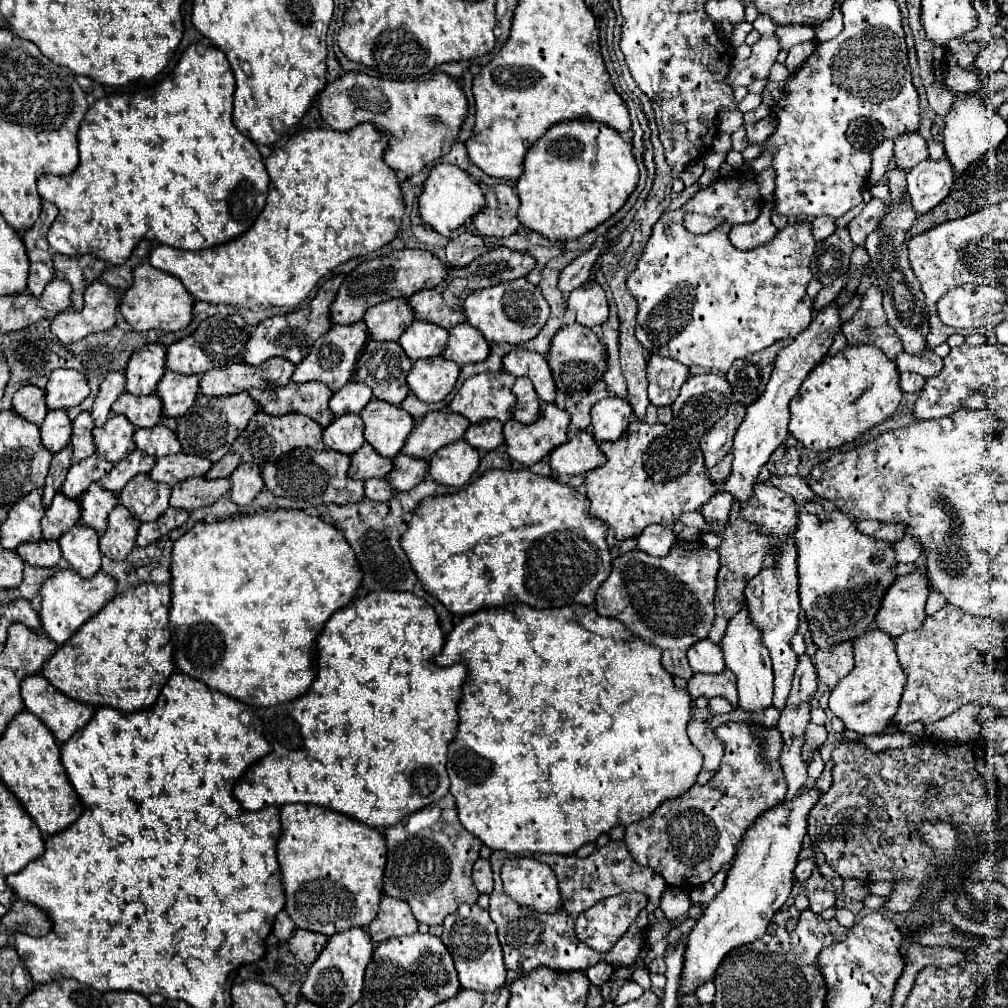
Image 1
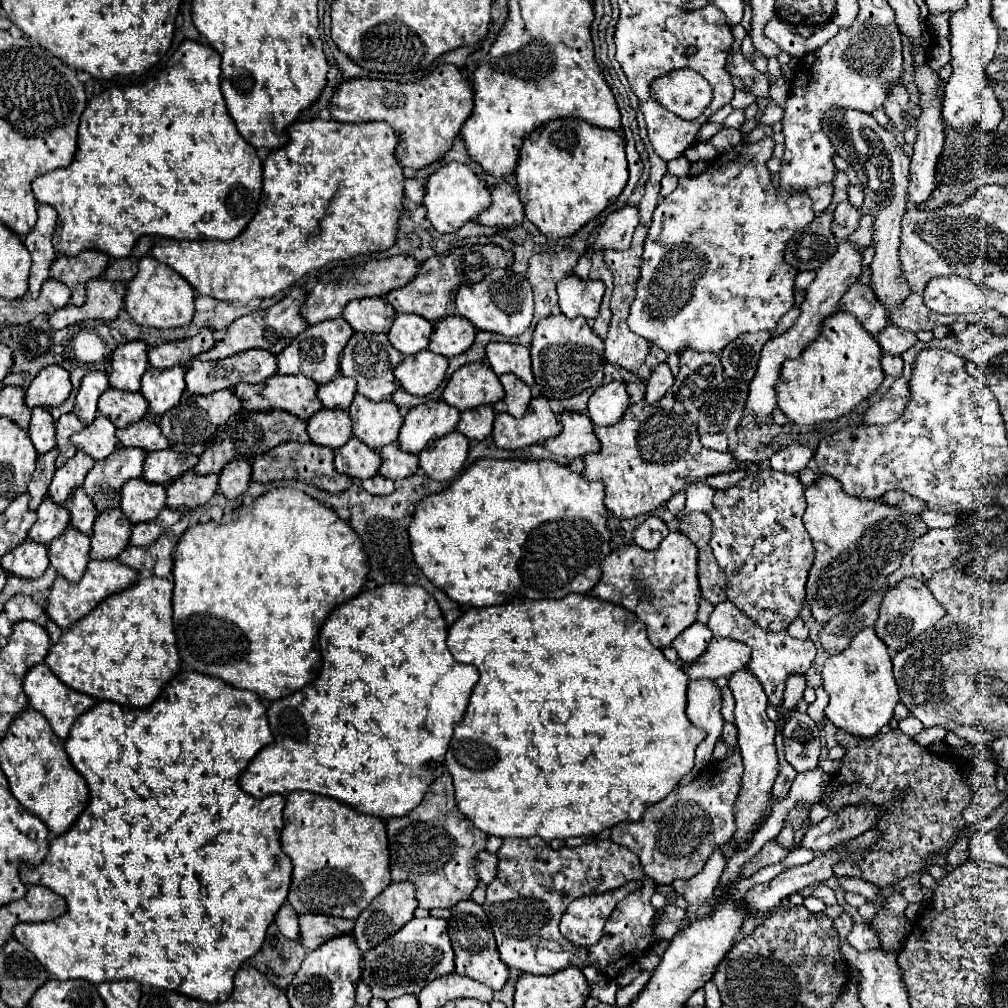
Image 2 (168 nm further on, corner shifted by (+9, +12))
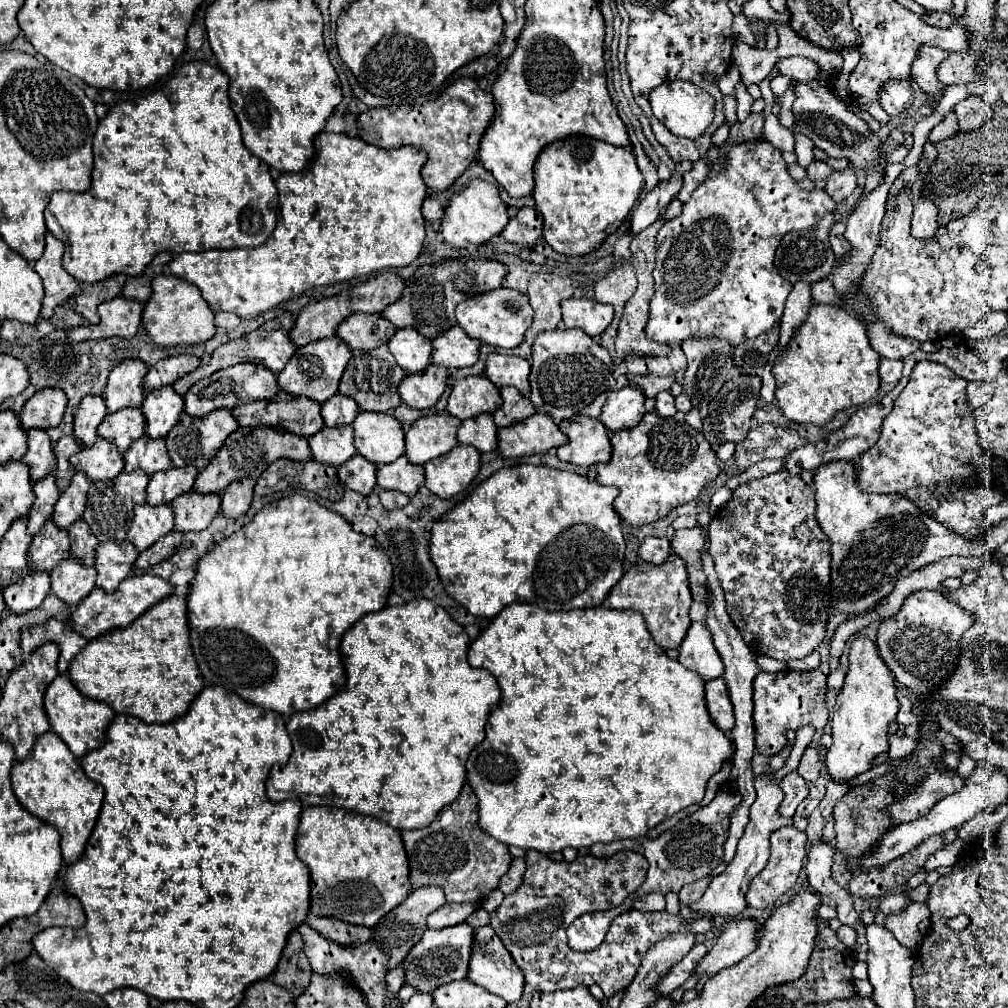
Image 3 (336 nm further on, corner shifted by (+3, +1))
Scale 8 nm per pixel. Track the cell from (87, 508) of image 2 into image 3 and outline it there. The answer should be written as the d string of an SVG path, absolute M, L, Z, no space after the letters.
M81 519L75 521L69 527L69 539L71 539L71 555L83 563L83 567L93 567L93 553L95 553L95 545L99 543L91 531L87 529L87 523L83 523Z

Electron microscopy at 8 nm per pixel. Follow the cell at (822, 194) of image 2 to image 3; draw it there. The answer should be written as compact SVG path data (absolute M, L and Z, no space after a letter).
M851 169L845 171L831 171L831 175L825 179L825 191L839 203L843 199L847 199L847 195L853 193L853 189L857 187L857 177Z

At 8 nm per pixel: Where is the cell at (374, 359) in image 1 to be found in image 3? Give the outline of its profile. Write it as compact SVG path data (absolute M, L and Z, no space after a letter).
M387 345L377 347L375 351L353 351L351 361L345 367L345 373L339 383L339 393L347 395L357 401L361 411L379 411L389 413L397 405L401 405L401 397L397 393L399 383L405 379L405 371L395 363L395 359L389 355Z

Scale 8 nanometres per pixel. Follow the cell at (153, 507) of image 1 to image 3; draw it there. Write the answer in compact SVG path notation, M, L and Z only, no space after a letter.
M139 505L135 507L133 523L127 531L127 541L135 543L137 551L145 551L151 547L159 537L173 531L173 515L171 507L151 507L151 505Z

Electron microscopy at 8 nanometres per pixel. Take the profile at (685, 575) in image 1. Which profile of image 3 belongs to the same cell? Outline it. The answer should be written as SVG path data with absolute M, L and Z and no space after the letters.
M669 555L663 565L631 565L625 571L623 579L611 589L607 603L613 609L635 609L643 613L655 643L663 649L677 649L687 635L687 627L691 625L689 607L693 603L691 591L687 587L687 569L683 567L683 559L679 559L677 555Z

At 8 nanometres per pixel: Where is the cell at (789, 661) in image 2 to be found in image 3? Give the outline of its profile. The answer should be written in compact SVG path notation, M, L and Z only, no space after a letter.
M821 669L815 671L781 671L781 673L761 673L753 685L753 725L755 725L755 749L763 755L777 755L787 745L787 731L811 725L823 729L829 719L827 711L827 677Z

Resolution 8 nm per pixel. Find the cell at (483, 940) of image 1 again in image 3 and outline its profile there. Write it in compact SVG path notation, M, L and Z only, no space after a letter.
M489 925L475 929L475 943L473 943L473 955L471 955L467 979L471 979L473 983L485 987L487 991L503 997L507 1003L519 1001L523 995L523 985L525 985L523 973L519 971L519 967L511 959L509 951L503 947L501 939L495 935L495 931Z

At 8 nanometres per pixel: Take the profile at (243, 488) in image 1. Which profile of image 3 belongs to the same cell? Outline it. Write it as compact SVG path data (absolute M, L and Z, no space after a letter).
M241 479L231 483L221 495L221 513L229 519L237 519L247 513L253 499L253 479Z

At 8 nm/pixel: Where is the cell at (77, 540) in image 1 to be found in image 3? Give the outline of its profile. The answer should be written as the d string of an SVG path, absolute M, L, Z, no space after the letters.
M71 557L71 559L63 561L63 563L59 563L59 567L55 567L55 571L51 571L51 589L63 603L75 607L95 589L95 569L93 567L87 569L77 559Z

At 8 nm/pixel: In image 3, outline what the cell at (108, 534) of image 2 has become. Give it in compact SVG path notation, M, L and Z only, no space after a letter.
M99 543L95 547L97 587L105 593L113 593L119 583L129 577L139 551L133 543Z

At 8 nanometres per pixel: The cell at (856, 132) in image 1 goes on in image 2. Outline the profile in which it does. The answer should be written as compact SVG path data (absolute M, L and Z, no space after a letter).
M841 110L833 112L829 120L825 120L825 132L831 138L837 154L845 158L857 172L859 180L865 186L865 202L863 210L873 216L873 248L875 256L871 262L871 288L877 294L879 304L893 312L901 308L903 300L907 300L911 286L905 282L905 272L899 260L899 232L901 218L907 212L909 194L907 194L907 174L909 174L909 156L905 156L903 148L897 144L895 136L881 128L871 114L861 110Z

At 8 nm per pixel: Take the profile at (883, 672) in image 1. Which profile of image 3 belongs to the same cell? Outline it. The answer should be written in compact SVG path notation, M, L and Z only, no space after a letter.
M857 633L851 641L847 677L831 713L833 745L825 755L825 765L835 783L849 783L875 767L875 757L889 749L887 725L895 719L897 711L899 701L895 697L895 679L891 671L879 657L875 643Z

